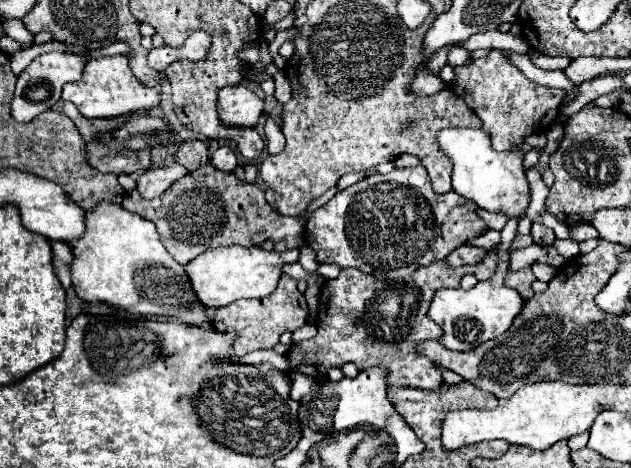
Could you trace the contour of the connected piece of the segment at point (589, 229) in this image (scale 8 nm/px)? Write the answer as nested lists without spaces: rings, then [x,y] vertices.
[[[578,224],[578,226],[574,226],[570,232],[572,232],[572,238],[574,238],[576,242],[590,240],[590,238],[598,238],[598,230],[596,230],[592,224]]]

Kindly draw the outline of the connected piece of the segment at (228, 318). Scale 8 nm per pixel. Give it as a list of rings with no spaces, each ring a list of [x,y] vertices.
[[[282,274],[276,290],[270,296],[258,298],[258,300],[238,300],[230,306],[218,308],[212,314],[212,326],[218,332],[236,332],[238,334],[238,338],[234,342],[234,358],[238,360],[252,350],[274,348],[286,330],[294,332],[300,326],[304,326],[306,316],[308,316],[308,304],[306,304],[304,294],[298,292],[294,278]]]

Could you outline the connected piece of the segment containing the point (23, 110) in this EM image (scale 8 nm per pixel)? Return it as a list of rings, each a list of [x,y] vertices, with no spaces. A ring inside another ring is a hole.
[[[115,42],[100,50],[91,50],[88,55],[69,52],[48,52],[30,62],[30,66],[18,76],[14,98],[12,98],[12,118],[20,124],[32,122],[44,110],[50,110],[60,100],[62,86],[66,82],[78,82],[82,78],[82,70],[90,58],[112,56],[117,54],[131,54],[131,48],[124,42]]]

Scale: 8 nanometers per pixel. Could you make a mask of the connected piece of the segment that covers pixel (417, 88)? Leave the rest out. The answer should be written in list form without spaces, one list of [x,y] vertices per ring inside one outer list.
[[[424,64],[418,68],[418,72],[416,72],[416,78],[412,80],[412,84],[410,84],[410,90],[412,90],[412,94],[416,94],[416,96],[432,96],[432,94],[436,94],[436,92],[440,92],[442,88],[444,88],[446,84],[440,80],[440,76],[436,76],[436,74],[432,74],[428,68],[424,68]]]

